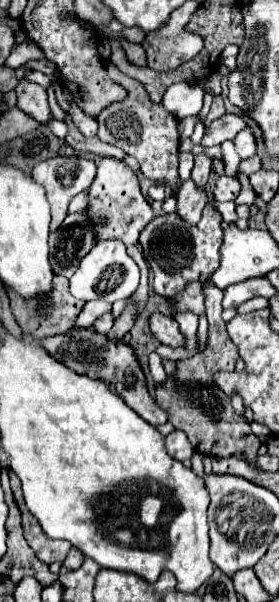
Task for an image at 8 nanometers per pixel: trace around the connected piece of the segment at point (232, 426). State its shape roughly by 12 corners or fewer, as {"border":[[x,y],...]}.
{"border":[[206,286],[206,348],[176,362],[156,404],[196,452],[254,458],[262,442],[214,374],[238,350],[222,290]]}

